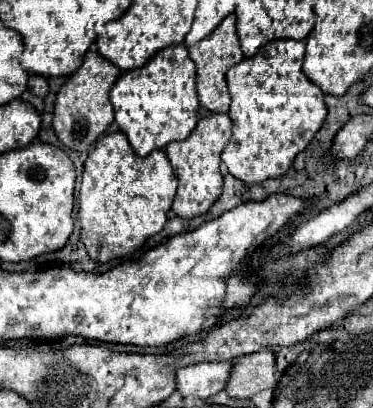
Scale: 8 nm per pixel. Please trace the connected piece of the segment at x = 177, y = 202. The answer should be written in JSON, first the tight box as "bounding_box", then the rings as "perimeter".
{"bounding_box":[166,112,232,218],"perimeter":[[[212,112],[196,124],[196,128],[192,130],[192,134],[186,140],[170,142],[166,146],[168,160],[172,162],[172,168],[178,178],[178,192],[172,202],[172,210],[180,218],[194,218],[194,216],[208,212],[208,208],[220,196],[220,192],[222,192],[220,154],[230,140],[230,128],[232,128],[232,122],[230,122],[228,114]]]}

